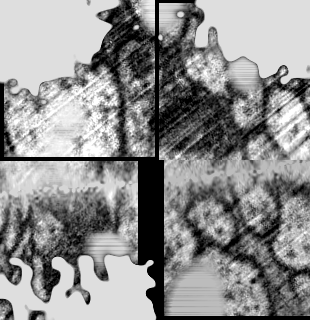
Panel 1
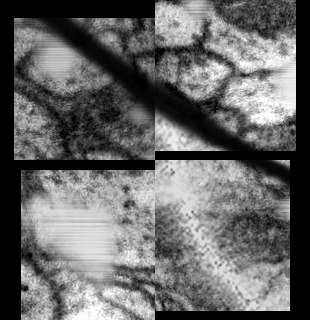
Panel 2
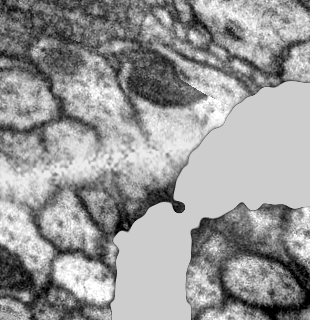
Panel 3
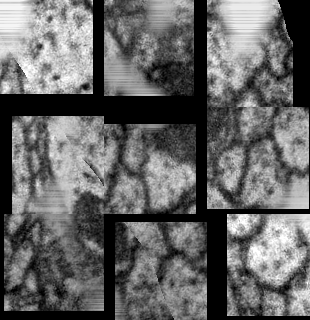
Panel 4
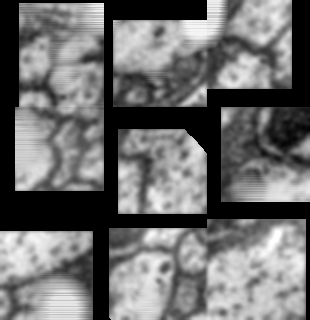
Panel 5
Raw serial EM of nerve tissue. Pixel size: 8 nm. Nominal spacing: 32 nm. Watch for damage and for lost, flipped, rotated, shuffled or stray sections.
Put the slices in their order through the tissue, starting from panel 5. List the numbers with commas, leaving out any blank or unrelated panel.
5, 3, 4, 2, 1

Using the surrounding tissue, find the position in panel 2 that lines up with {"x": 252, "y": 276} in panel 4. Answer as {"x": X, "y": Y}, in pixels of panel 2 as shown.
{"x": 288, "y": 124}

